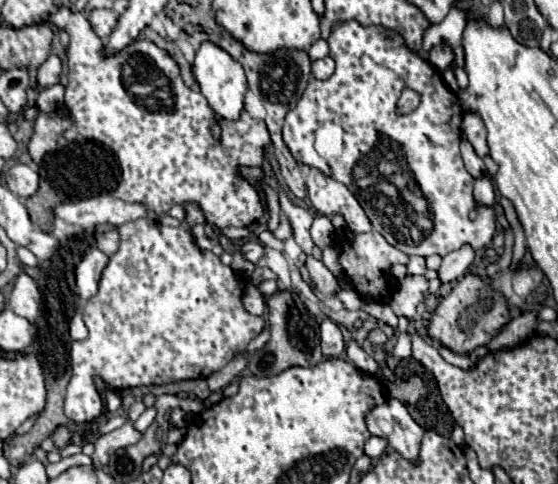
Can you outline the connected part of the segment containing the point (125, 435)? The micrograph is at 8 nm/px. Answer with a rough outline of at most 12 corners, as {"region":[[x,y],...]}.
{"region":[[133,418],[99,436],[91,454],[95,468],[105,468],[109,454],[133,444],[141,432]]}

